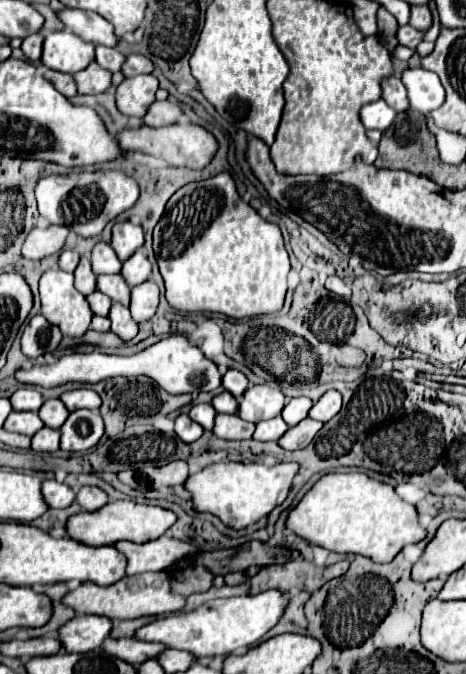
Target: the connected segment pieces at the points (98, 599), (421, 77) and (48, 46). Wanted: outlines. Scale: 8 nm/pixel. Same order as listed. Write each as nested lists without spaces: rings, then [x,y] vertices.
[[[144,572],[144,574],[124,576],[112,586],[98,586],[94,582],[84,582],[76,590],[70,590],[66,594],[62,598],[62,604],[82,614],[98,614],[110,620],[132,620],[132,618],[142,618],[142,616],[158,616],[158,614],[176,612],[184,606],[184,596],[170,592],[170,582],[168,582],[166,572]]]
[[[406,68],[402,72],[402,84],[406,84],[410,108],[422,112],[428,116],[432,108],[438,108],[444,104],[444,88],[440,84],[440,78],[434,76],[434,72],[424,68]]]
[[[70,30],[52,32],[44,40],[42,62],[52,70],[76,74],[82,68],[86,68],[92,60],[94,60],[94,44],[84,42]]]

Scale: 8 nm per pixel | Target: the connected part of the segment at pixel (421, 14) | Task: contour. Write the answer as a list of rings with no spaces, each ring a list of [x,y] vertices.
[[[412,6],[410,26],[416,30],[422,30],[422,32],[426,32],[432,26],[432,14],[430,14],[428,6]]]

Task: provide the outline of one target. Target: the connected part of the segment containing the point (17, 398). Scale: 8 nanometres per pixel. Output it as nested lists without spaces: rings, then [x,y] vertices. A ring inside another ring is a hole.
[[[20,388],[20,390],[16,390],[10,396],[10,402],[12,402],[14,410],[32,410],[32,412],[38,412],[42,402],[44,402],[44,398],[34,388]]]

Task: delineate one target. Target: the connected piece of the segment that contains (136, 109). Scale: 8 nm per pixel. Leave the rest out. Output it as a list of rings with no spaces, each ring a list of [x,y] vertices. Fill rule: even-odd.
[[[140,74],[134,78],[126,78],[116,88],[116,108],[124,116],[142,118],[148,106],[156,100],[154,94],[158,90],[158,80],[152,74]]]

